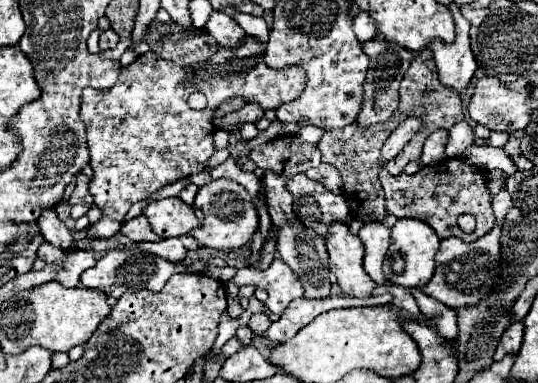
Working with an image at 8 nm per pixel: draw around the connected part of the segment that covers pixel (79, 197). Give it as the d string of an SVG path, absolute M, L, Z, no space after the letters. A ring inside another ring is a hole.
M79 173L77 179L75 179L75 189L71 193L71 197L67 199L67 205L77 205L77 203L91 203L91 197L87 193L87 183L89 183L89 177Z

